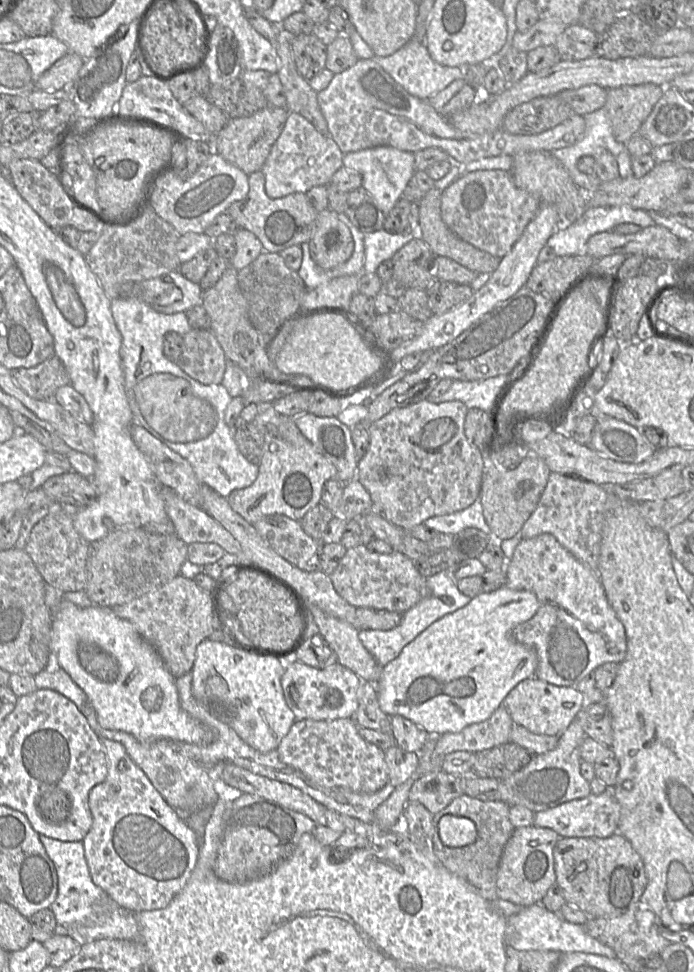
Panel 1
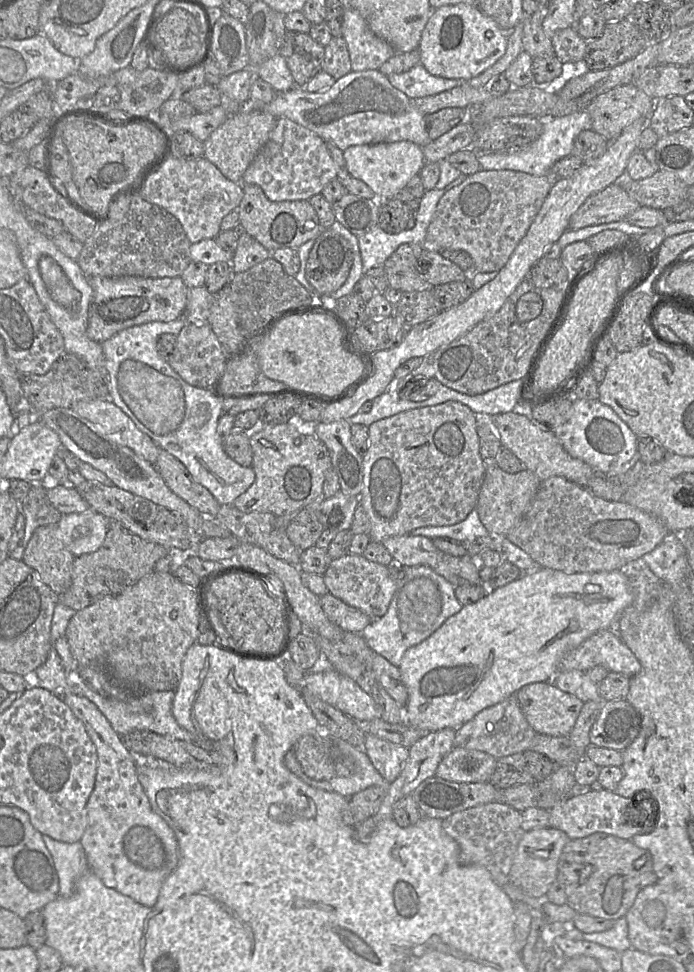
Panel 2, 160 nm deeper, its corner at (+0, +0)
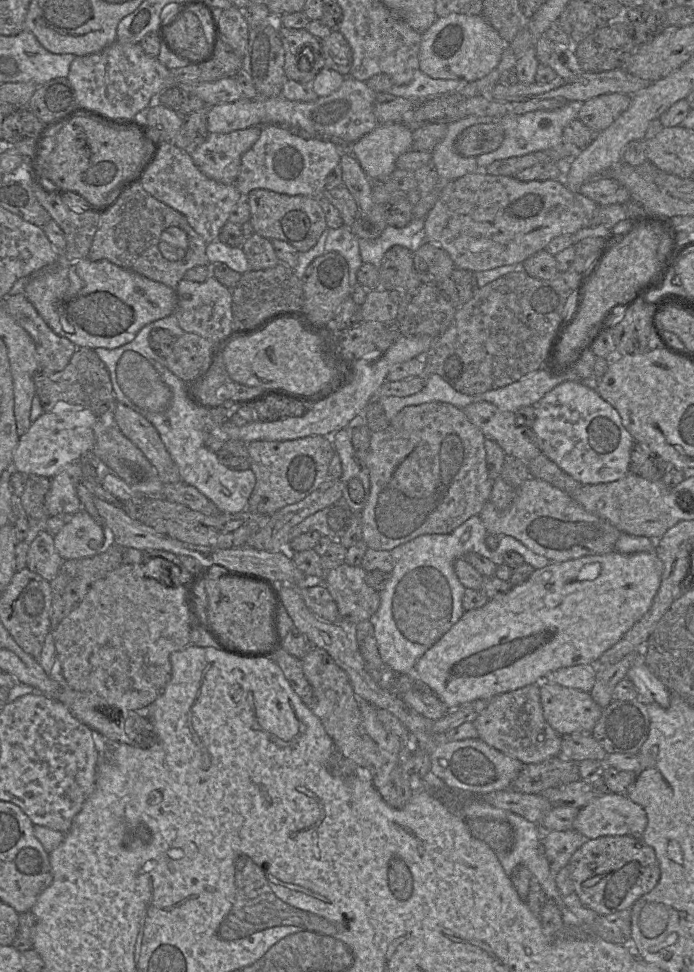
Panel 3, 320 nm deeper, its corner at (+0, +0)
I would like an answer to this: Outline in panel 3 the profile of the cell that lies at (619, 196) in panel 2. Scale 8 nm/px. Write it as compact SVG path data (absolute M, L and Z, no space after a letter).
M477 171L467 174L459 179L448 183L441 192L441 195L434 207L428 212L424 218L423 238L445 250L454 262L455 268L468 270L471 272L480 272L495 269L505 265L522 264L526 259L536 254L544 248L556 237L563 235L574 235L579 230L591 227L591 219L597 213L600 206L593 200L583 196L579 192L572 192L564 180L543 180L543 181L520 181L511 176L493 176Z

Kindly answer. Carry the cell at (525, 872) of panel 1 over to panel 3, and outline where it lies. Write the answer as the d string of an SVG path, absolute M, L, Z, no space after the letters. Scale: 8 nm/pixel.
M570 829L545 832L542 847L553 873L558 873L570 861L572 855L588 838Z

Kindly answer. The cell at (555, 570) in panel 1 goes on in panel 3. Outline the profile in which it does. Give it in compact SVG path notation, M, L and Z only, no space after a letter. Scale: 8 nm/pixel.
M645 663L634 664L627 677L636 687L638 697L645 703L657 703L668 708L671 703L671 693L666 686L651 672Z

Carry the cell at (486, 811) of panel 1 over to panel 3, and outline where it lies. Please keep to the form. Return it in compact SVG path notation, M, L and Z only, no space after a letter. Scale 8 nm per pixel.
M465 819L471 835L485 842L496 854L506 853L514 844L512 827L505 821Z

